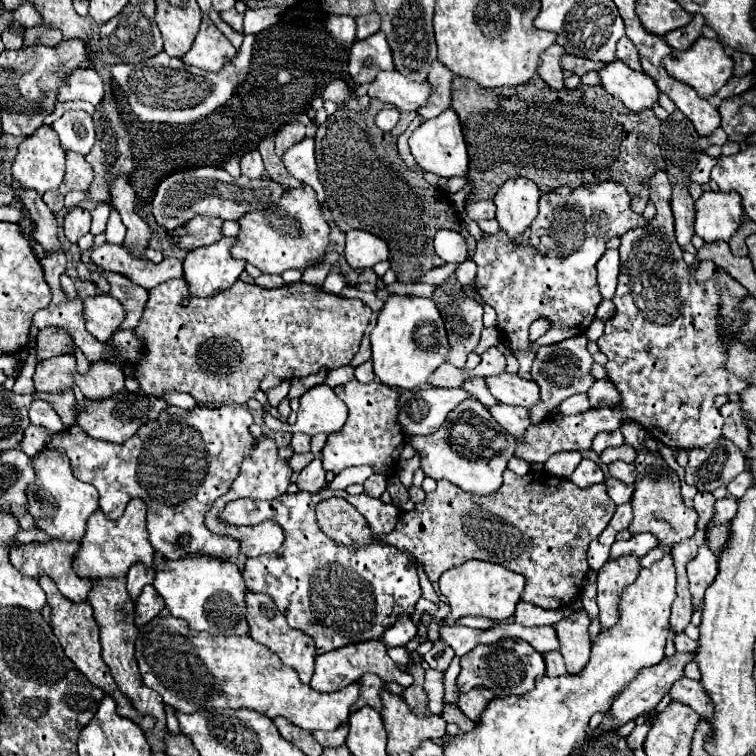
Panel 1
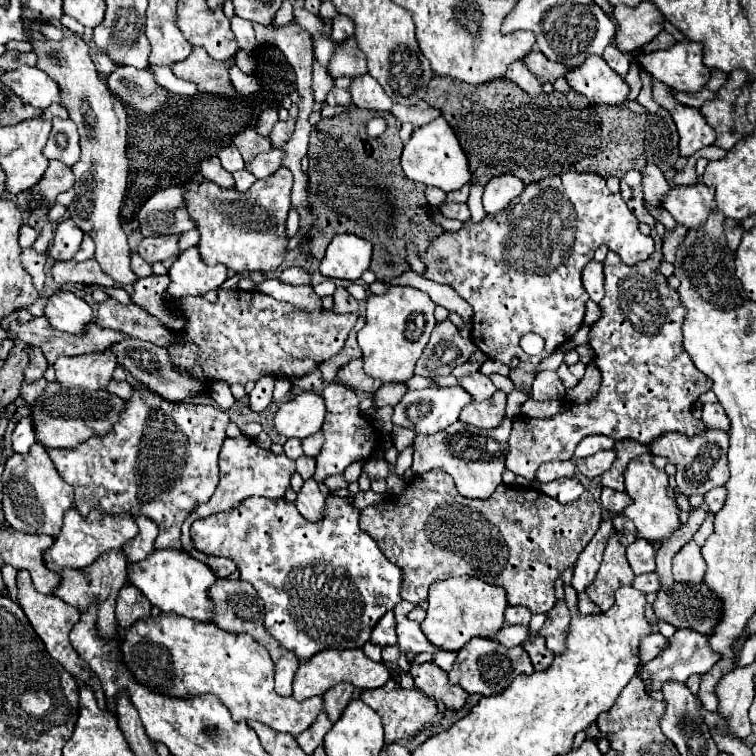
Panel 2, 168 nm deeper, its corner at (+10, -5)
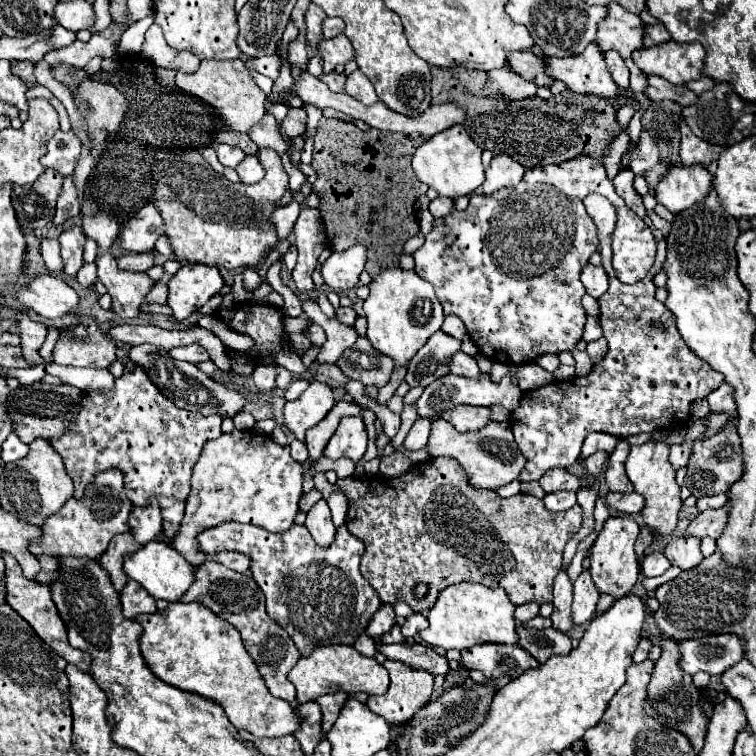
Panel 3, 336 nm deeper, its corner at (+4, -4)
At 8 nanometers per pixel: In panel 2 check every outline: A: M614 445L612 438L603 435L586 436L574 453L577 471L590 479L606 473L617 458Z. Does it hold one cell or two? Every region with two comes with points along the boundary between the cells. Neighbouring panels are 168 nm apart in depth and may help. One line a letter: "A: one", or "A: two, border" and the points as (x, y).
A: two, border (612, 449), (602, 449), (596, 453), (576, 458)

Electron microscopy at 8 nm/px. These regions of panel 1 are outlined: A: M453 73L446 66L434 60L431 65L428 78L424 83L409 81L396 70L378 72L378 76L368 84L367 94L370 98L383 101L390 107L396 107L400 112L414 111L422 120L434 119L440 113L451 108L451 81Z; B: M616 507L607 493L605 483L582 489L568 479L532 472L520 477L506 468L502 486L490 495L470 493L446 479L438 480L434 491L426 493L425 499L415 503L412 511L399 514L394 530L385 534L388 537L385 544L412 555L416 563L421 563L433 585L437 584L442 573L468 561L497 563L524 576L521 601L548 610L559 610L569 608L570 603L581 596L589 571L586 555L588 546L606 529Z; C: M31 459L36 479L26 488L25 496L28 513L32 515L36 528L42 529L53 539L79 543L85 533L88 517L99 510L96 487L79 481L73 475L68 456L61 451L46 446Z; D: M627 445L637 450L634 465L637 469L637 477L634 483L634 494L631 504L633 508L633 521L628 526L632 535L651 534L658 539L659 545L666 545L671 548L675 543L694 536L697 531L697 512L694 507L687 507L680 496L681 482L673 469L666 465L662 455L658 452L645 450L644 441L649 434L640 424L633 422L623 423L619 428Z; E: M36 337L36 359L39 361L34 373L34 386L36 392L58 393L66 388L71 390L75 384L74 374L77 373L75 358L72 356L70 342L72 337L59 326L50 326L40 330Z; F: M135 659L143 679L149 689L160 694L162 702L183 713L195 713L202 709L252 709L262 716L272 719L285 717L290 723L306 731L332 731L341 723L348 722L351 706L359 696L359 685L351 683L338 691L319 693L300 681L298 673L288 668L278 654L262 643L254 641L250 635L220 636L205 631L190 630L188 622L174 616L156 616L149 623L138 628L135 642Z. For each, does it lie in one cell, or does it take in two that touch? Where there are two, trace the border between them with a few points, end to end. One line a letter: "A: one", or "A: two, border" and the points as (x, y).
A: two, border (426, 80), (429, 82), (430, 91), (424, 103), (417, 111)
B: one
C: one
D: one
E: two, border (69, 353), (49, 356), (39, 362)
F: one

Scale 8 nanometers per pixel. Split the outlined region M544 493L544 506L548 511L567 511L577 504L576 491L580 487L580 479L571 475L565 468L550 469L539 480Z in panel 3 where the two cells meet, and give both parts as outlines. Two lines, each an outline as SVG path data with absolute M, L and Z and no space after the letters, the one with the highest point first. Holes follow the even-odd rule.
M565 468L550 469L544 473L539 480L540 487L544 493L553 493L555 491L577 491L580 487L580 479L571 475Z
M555 491L548 493L543 498L544 506L548 511L561 512L567 511L577 504L577 494L575 491Z

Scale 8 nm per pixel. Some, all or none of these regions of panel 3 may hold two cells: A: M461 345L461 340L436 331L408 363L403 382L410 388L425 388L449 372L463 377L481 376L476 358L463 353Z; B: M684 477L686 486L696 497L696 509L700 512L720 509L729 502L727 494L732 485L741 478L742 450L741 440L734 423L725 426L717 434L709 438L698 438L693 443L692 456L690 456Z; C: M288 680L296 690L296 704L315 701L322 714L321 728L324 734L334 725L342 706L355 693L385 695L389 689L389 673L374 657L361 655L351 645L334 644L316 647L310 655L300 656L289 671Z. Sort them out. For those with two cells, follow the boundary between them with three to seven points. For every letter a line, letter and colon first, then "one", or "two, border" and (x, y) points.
A: two, border (461, 350), (456, 351), (450, 357), (448, 362), (450, 371)
B: two, border (726, 494), (719, 492), (717, 494), (704, 495), (697, 499)
C: two, border (348, 695), (343, 691), (338, 691), (321, 694), (314, 700)

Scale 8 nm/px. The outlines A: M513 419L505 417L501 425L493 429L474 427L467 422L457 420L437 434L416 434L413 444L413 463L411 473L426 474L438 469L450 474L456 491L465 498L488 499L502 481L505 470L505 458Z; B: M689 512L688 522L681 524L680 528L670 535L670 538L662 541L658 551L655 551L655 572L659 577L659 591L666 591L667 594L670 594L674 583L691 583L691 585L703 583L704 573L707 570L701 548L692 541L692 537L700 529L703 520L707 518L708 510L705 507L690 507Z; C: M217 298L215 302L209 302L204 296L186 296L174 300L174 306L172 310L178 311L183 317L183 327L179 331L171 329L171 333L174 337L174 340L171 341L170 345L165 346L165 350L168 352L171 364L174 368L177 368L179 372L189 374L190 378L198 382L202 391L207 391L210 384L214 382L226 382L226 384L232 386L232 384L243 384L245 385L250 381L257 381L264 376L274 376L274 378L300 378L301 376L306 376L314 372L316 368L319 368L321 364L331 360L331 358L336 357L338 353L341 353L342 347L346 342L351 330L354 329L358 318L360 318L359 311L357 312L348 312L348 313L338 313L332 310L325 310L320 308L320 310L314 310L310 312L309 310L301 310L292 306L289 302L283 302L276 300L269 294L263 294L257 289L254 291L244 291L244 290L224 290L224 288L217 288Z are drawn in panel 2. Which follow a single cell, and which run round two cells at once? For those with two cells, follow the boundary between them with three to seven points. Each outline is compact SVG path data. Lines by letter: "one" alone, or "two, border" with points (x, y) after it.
A: one
B: two, border (691, 541), (688, 541), (671, 559), (672, 576), (675, 582)
C: one

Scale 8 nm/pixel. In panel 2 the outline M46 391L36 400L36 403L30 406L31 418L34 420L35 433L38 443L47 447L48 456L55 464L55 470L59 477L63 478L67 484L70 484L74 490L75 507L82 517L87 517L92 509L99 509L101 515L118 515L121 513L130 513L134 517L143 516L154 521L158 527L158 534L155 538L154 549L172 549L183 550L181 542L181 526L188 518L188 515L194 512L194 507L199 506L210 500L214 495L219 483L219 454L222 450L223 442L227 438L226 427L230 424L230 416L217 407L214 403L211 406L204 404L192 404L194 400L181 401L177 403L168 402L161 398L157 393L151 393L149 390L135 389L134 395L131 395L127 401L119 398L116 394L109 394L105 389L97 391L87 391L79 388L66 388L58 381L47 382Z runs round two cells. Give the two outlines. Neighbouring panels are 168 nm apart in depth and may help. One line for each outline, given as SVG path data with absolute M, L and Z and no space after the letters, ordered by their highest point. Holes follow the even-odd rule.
M58 381L47 383L44 394L30 406L38 443L44 447L72 449L89 438L106 436L125 409L126 401L105 389L87 391L63 387Z
M135 389L134 395L131 395L126 401L125 409L120 415L118 423L111 429L110 434L103 437L92 437L77 446L76 448L51 448L47 447L48 456L55 464L55 470L58 471L59 477L63 478L67 484L70 484L74 490L75 507L78 509L82 517L87 517L92 509L99 509L101 515L118 515L121 513L130 513L134 517L143 516L154 521L158 527L158 534L155 538L154 549L172 549L183 550L181 542L181 526L188 518L188 515L194 512L194 507L199 506L210 500L214 495L219 483L219 454L222 450L223 442L227 438L226 427L230 424L230 416L223 410L217 407L214 403L211 406L204 404L192 404L194 400L181 401L177 403L168 402L161 398L157 393L151 393L149 390Z

